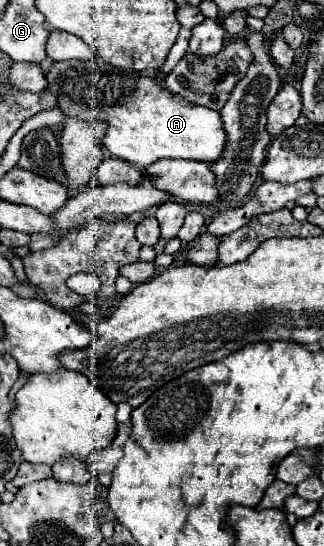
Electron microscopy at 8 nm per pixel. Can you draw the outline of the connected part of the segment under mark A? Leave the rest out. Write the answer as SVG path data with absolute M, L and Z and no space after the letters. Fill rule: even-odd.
M94 57L88 61L54 61L46 69L48 91L56 95L56 105L66 117L106 123L102 147L114 157L144 169L158 159L216 161L226 143L218 111L188 103L170 93L152 77L142 77L132 69L112 67Z

